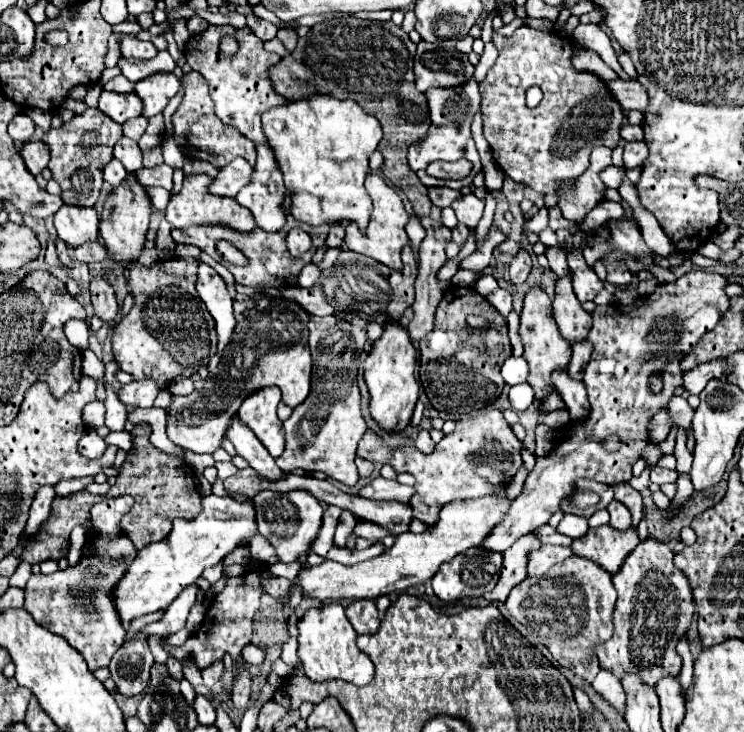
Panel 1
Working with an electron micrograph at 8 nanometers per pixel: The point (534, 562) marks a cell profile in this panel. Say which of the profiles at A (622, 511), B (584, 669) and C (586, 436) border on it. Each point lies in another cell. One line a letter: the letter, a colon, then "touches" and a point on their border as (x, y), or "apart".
A: apart
B: touches (559, 562)
C: apart

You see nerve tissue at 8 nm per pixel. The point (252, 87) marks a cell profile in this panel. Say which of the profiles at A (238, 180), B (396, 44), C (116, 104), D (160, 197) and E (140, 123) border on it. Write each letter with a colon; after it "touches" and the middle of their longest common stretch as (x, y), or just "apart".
A: apart
B: touches (271, 81)
C: apart
D: apart
E: apart

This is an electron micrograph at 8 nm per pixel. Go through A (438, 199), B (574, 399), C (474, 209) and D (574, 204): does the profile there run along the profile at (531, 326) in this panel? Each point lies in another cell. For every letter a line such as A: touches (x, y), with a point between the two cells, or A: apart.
A: apart
B: touches (554, 371)
C: apart
D: apart

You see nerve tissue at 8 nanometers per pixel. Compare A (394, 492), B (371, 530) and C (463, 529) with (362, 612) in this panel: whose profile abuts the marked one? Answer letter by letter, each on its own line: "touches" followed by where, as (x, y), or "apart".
A: apart
B: apart
C: touches (361, 598)

